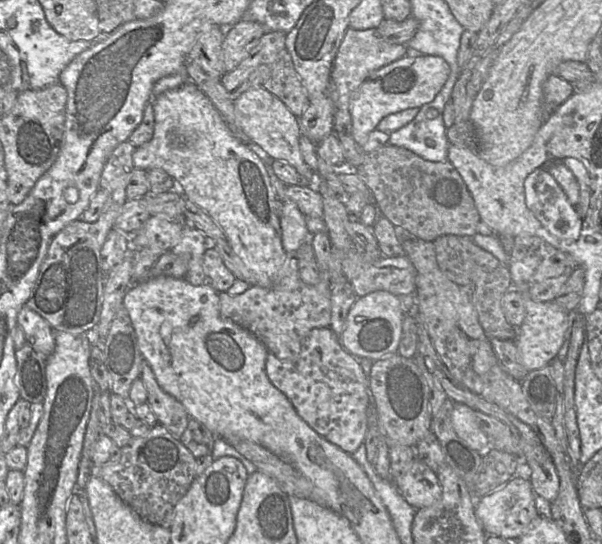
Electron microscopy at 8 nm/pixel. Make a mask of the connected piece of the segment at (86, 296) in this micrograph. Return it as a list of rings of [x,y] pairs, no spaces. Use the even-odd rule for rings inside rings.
[[[124,141],[106,161],[99,185],[107,191],[108,200],[98,220],[93,223],[75,220],[60,230],[49,244],[25,306],[41,316],[55,331],[85,335],[99,322],[106,279],[101,249],[127,201],[126,187],[134,169],[134,151],[135,147],[129,141]]]

